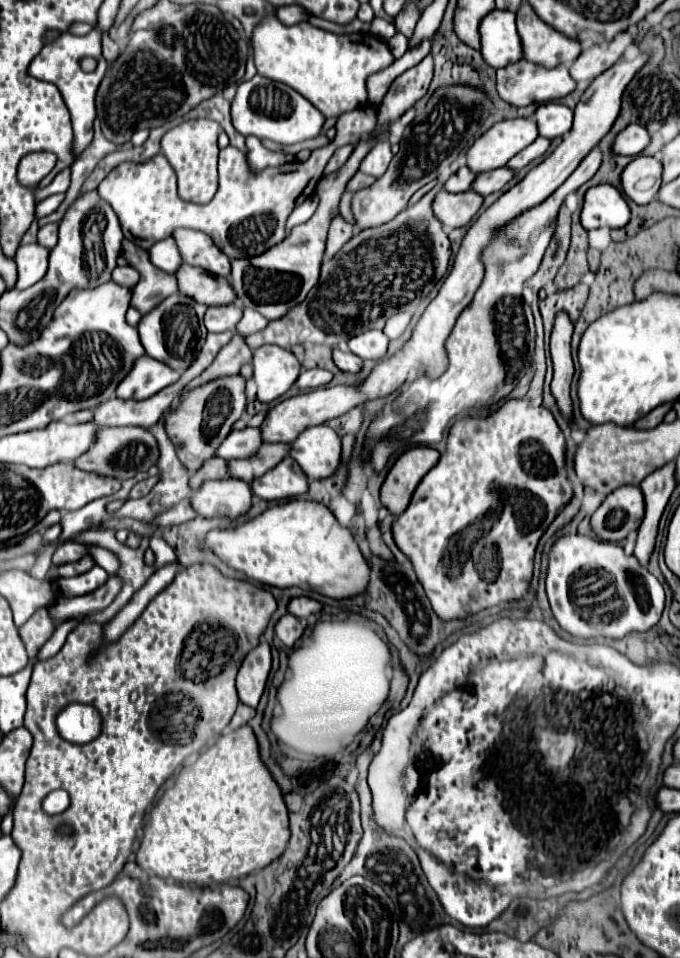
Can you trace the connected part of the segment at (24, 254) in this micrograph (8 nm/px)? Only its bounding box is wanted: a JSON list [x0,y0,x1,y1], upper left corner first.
[15,243,49,289]

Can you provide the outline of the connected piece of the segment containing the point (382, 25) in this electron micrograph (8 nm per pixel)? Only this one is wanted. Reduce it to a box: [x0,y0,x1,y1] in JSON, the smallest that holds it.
[369,17,397,41]

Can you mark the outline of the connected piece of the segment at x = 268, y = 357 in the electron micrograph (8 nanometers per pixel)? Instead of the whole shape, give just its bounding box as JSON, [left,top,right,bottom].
[253,345,301,403]

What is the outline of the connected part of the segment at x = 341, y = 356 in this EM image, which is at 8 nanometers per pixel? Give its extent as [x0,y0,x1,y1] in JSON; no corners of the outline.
[333,349,363,373]

